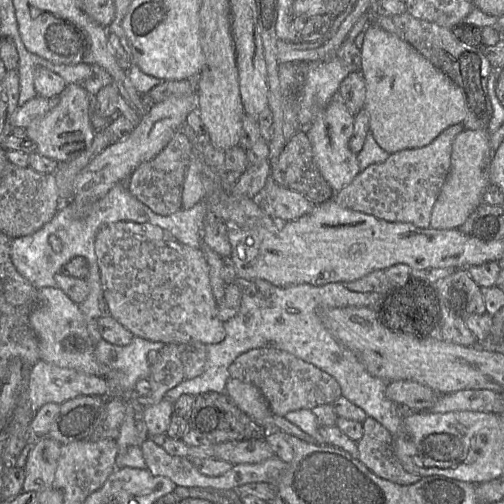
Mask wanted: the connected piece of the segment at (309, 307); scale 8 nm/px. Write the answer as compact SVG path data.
M260 278L238 282L242 282L239 311L233 318L223 322L225 338L220 343L206 345L204 372L196 378L184 379L168 390L164 398L174 402L183 394L197 396L210 391L225 393L232 362L251 349L270 347L288 352L331 375L340 385L343 397L378 421L393 437L399 433L404 416L402 407L385 395L389 382L370 375L357 355L337 341L322 321L322 312L332 308L355 306L369 307L377 311L383 295L375 292L354 292L340 282L322 286L305 283L286 288Z

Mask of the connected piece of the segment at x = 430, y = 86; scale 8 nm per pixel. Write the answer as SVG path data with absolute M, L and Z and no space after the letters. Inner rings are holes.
M375 22L363 32L361 72L365 80L364 109L369 115L369 131L389 154L421 148L449 126L462 123L466 101L461 88L435 67L408 42L391 34Z

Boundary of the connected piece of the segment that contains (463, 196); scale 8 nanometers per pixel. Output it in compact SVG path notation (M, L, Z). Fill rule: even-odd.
M486 130L461 131L453 140L450 169L433 206L430 228L458 229L477 207L490 185L489 166L492 160L489 134Z

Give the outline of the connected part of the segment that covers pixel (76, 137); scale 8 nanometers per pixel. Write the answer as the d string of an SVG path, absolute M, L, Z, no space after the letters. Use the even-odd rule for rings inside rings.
M68 84L59 95L59 102L46 114L34 120L26 129L37 152L57 162L72 160L86 151L93 142L95 130L91 124L91 96L83 84Z

